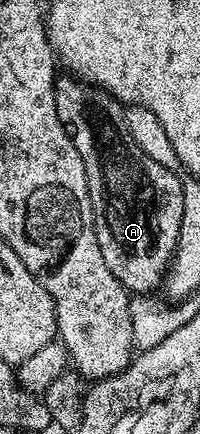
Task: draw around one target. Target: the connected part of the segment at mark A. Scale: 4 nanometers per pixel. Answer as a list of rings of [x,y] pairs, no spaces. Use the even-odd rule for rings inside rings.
[[[63,75],[55,82],[55,102],[57,115],[73,143],[81,163],[85,163],[85,179],[89,187],[91,210],[95,216],[97,247],[105,259],[105,267],[113,271],[123,288],[135,295],[147,295],[164,284],[171,261],[175,258],[175,248],[181,235],[183,222],[184,182],[171,169],[166,169],[155,157],[150,157],[135,142],[127,121],[123,118],[124,106],[106,93],[104,89],[88,85],[78,77]]]

